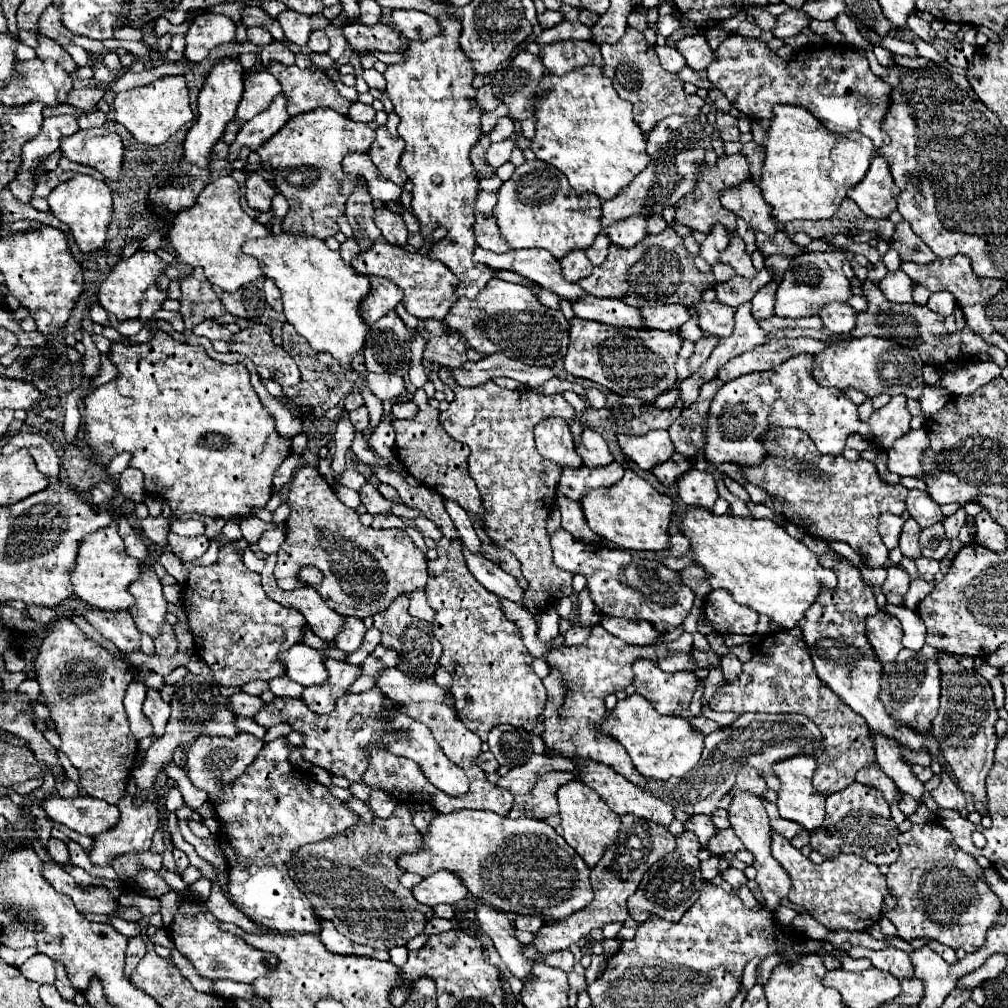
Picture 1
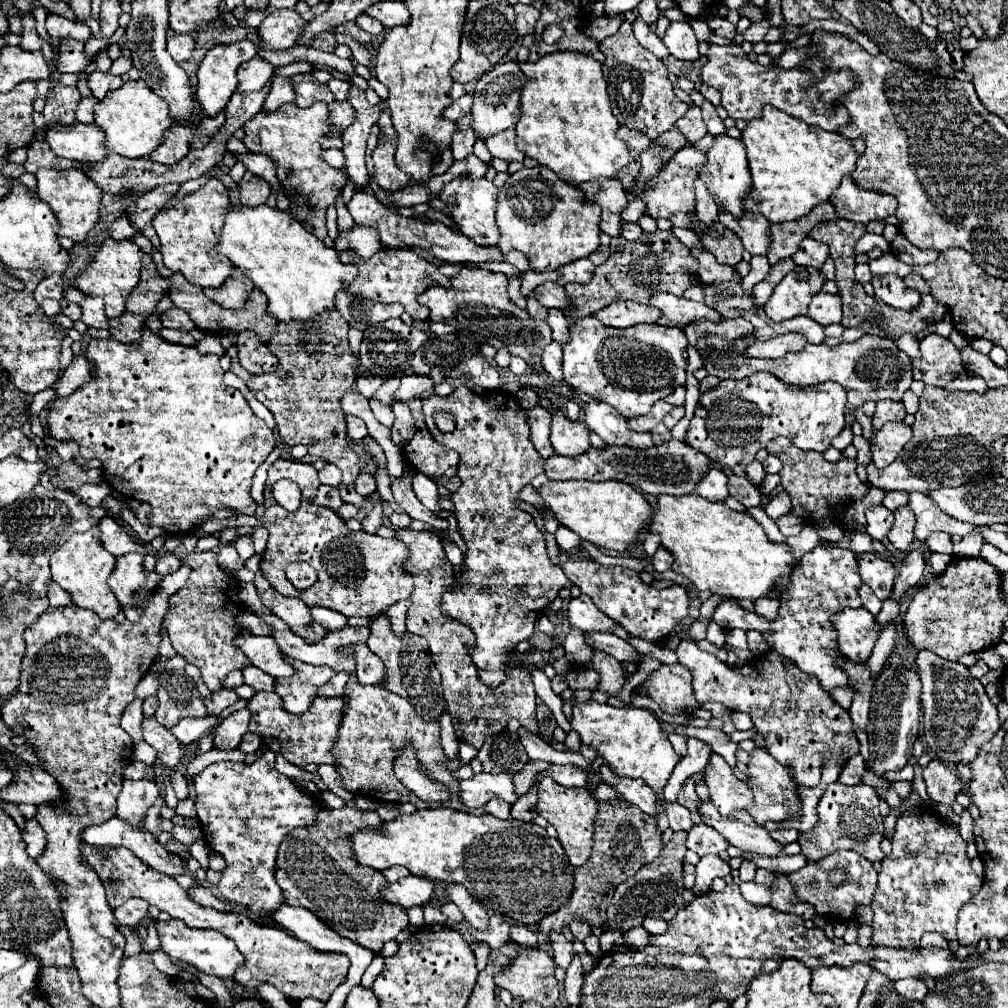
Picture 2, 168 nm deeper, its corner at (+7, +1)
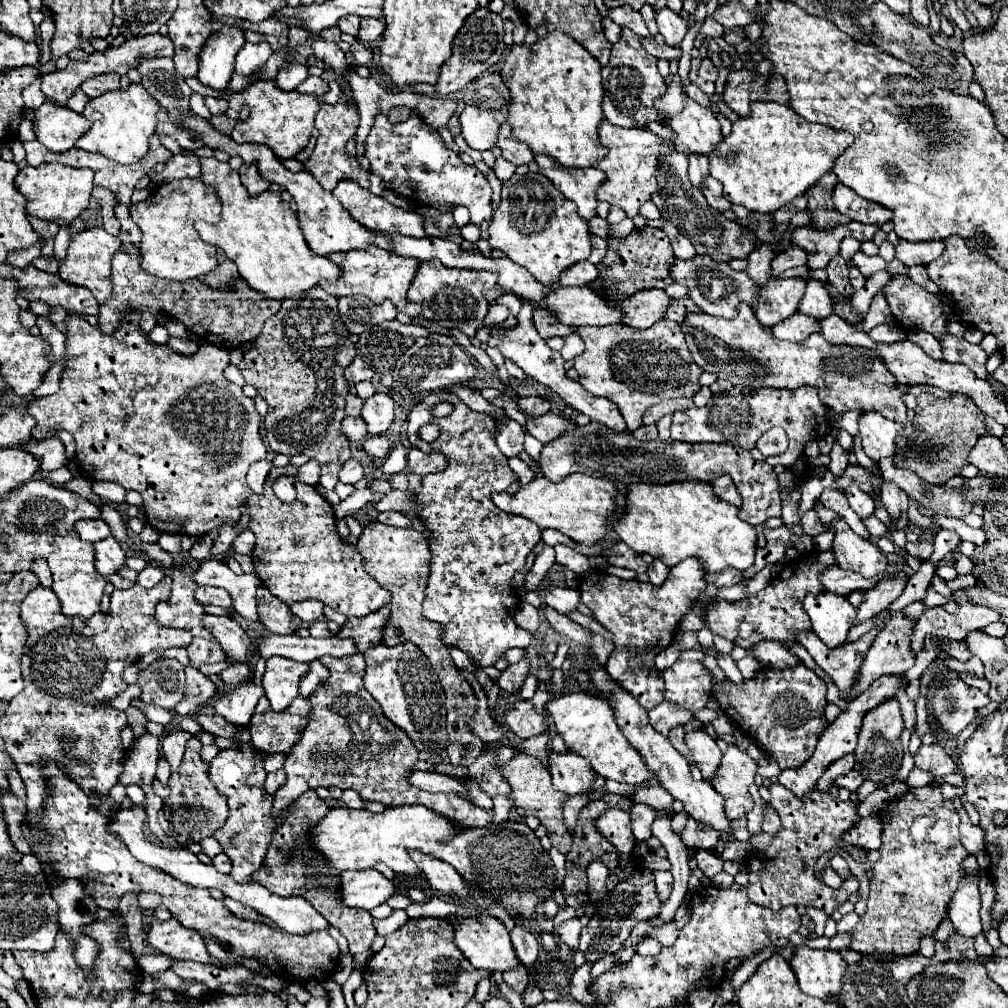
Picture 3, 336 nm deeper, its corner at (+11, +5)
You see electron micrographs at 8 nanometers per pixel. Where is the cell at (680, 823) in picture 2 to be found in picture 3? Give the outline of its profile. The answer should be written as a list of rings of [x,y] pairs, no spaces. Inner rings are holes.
[[[639,786],[627,798],[635,804],[647,804],[657,810],[669,810],[673,804],[671,794],[667,794],[667,790],[663,790],[663,786]]]

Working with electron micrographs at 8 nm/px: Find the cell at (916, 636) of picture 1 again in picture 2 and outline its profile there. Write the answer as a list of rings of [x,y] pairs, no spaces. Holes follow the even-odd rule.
[[[927,650],[915,652],[915,664],[923,682],[923,740],[933,748],[933,758],[943,764],[971,764],[979,748],[995,736],[1001,722],[983,684],[961,662],[949,662]]]

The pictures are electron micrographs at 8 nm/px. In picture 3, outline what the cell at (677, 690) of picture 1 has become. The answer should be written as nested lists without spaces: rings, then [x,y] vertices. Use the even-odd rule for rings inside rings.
[[[677,660],[671,668],[663,672],[665,678],[665,698],[677,702],[689,712],[697,712],[707,706],[711,698],[711,674],[703,662],[683,662]]]

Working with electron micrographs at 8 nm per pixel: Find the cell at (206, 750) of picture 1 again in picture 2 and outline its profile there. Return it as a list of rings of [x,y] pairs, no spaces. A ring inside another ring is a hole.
[[[239,710],[227,716],[215,730],[213,730],[213,744],[217,750],[237,750],[241,744],[243,734],[247,732],[247,722],[249,722],[249,710]]]

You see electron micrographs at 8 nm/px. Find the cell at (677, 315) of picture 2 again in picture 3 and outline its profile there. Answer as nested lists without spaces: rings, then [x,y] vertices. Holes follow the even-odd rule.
[[[641,290],[625,298],[623,302],[607,302],[607,306],[621,310],[621,324],[645,330],[657,320],[665,318],[665,310],[671,304],[671,298],[663,290]]]

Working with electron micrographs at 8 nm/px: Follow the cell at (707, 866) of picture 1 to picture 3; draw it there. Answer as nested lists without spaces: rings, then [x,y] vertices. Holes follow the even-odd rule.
[[[653,870],[653,874],[655,874],[655,884],[657,884],[657,898],[661,902],[665,902],[669,898],[669,894],[671,894],[673,876],[671,876],[671,872],[661,872],[661,870],[657,870],[657,872]]]

